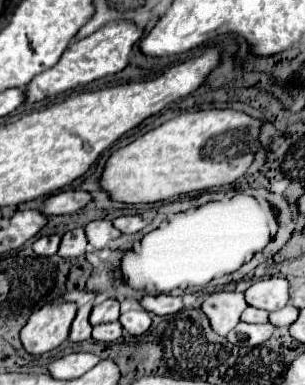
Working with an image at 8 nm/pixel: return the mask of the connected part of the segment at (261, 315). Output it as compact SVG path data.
M248 306L248 308L242 312L240 320L242 320L242 322L248 322L248 324L264 324L264 322L268 322L268 312Z

